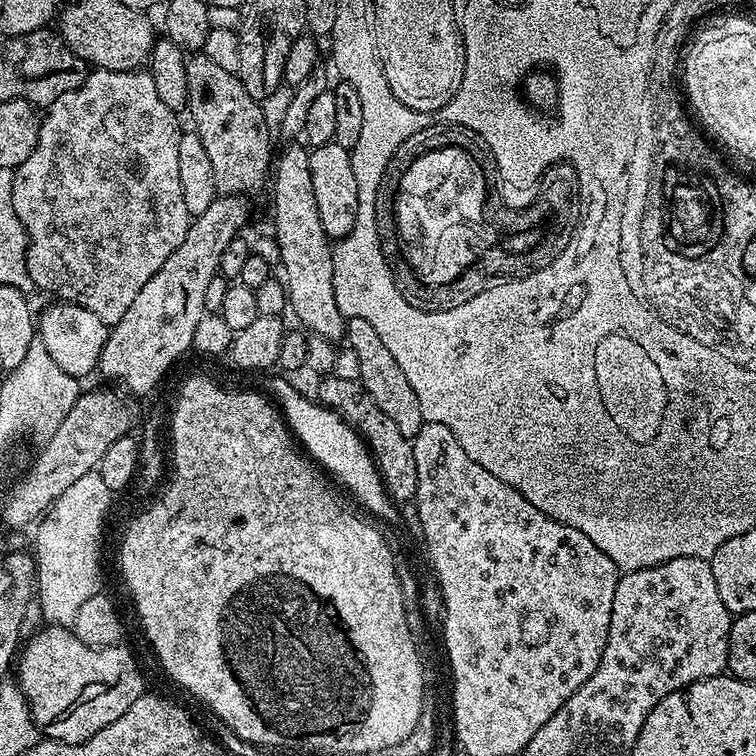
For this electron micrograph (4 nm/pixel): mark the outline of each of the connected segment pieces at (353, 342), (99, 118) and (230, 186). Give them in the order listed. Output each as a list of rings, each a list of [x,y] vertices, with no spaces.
[[[347,318],[346,344],[354,350],[354,354],[358,354],[358,363],[362,370],[359,381],[366,394],[374,398],[374,403],[382,409],[382,414],[386,414],[396,423],[398,431],[407,440],[412,441],[426,421],[422,414],[422,406],[418,406],[418,394],[414,394],[410,382],[406,382],[406,374],[402,374],[402,366],[394,362],[394,354],[386,350],[386,345],[382,343],[382,338],[378,338],[374,326],[370,326],[370,322],[362,318]]]
[[[105,68],[89,71],[88,77],[74,90],[64,92],[47,105],[40,121],[40,134],[34,146],[34,154],[26,158],[12,173],[12,205],[28,236],[28,253],[26,254],[26,270],[33,285],[44,292],[53,292],[53,297],[61,301],[77,304],[90,314],[98,314],[102,322],[109,326],[119,322],[122,314],[130,310],[130,302],[138,295],[138,290],[158,274],[162,262],[182,246],[182,238],[186,238],[186,230],[190,217],[186,210],[186,202],[182,202],[182,182],[178,178],[178,142],[182,135],[182,127],[177,113],[171,112],[158,98],[158,90],[154,90],[154,78],[146,70],[135,72],[111,72]]]
[[[202,54],[187,57],[186,94],[188,95],[187,115],[192,115],[191,127],[202,138],[202,146],[210,157],[210,167],[214,169],[214,186],[221,196],[244,196],[248,192],[256,192],[265,187],[274,164],[272,152],[272,136],[270,126],[264,117],[261,101],[250,98],[237,73],[222,70],[210,58]]]

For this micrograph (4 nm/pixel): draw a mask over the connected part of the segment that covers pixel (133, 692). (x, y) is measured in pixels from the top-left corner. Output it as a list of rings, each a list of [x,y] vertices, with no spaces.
[[[48,626],[37,632],[19,653],[18,685],[28,703],[33,722],[39,729],[39,735],[63,744],[81,744],[98,734],[98,730],[110,726],[110,722],[122,718],[122,714],[126,714],[126,710],[130,710],[136,699],[146,692],[145,682],[132,663],[134,662],[128,659],[127,652],[105,652],[103,648],[86,646],[64,626]]]

